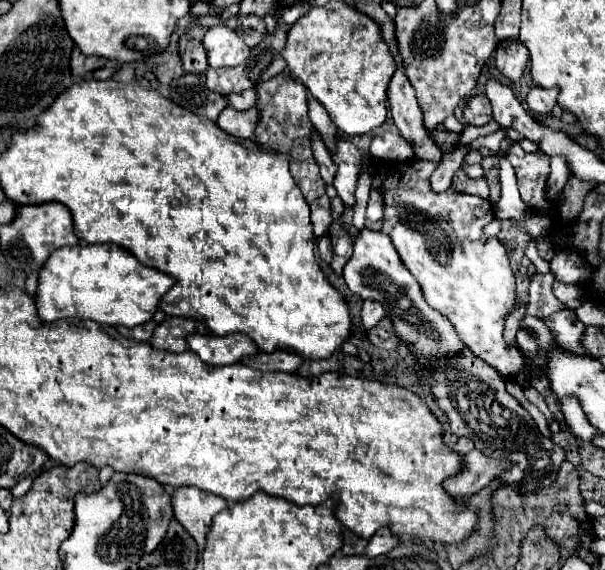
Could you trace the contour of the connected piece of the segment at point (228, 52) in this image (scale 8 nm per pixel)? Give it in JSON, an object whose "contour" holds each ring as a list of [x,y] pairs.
{"contour":[[[211,26],[203,38],[207,50],[207,60],[211,68],[239,66],[251,52],[251,48],[237,36],[237,32],[227,26]]]}

